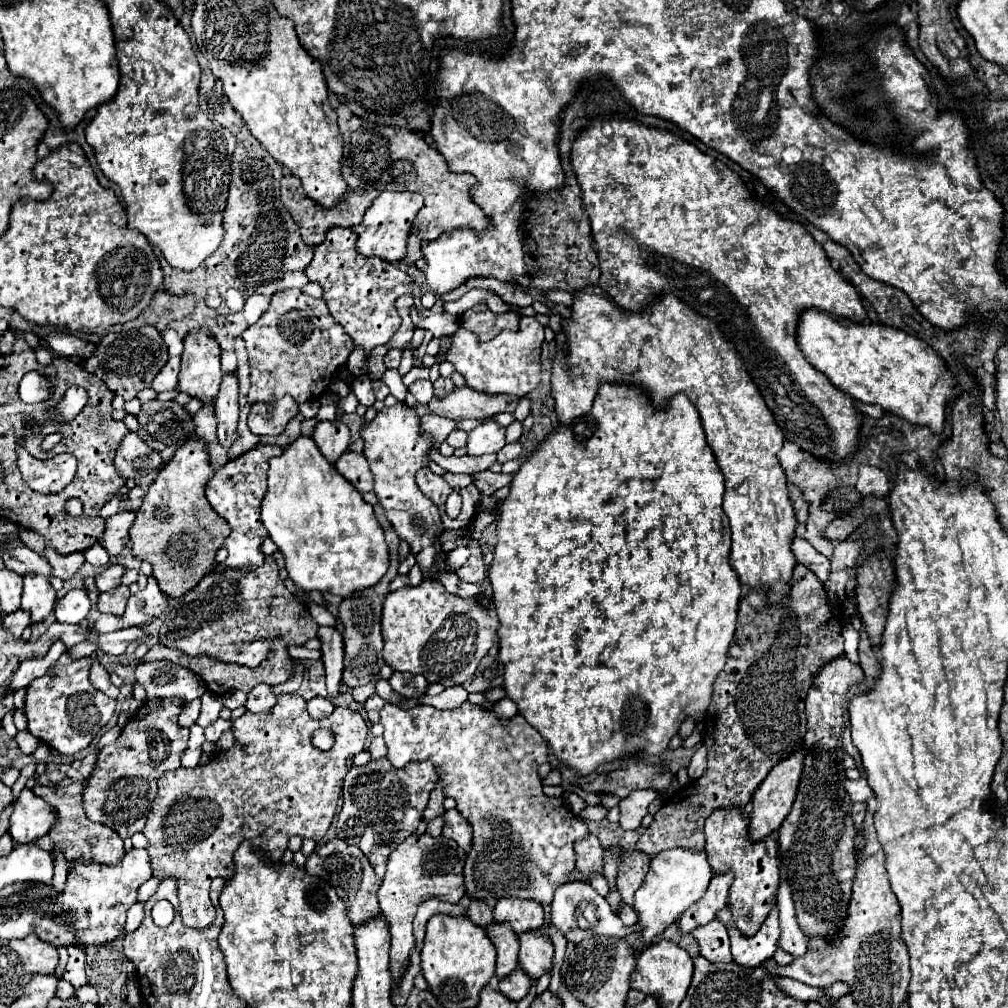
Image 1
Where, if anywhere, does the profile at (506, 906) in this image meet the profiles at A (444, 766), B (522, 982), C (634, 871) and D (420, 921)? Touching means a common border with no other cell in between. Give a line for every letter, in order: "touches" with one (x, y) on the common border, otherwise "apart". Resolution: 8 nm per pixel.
A: touches (518, 897)
B: apart
C: apart
D: apart

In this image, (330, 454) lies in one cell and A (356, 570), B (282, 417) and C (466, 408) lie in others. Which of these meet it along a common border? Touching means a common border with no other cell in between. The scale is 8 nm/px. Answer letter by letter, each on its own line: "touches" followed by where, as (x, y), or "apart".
A: touches (320, 451)
B: apart
C: apart

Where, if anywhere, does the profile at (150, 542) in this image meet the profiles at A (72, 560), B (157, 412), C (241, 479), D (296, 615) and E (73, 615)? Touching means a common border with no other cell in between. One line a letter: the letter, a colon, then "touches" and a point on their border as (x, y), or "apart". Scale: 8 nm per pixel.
A: apart
B: touches (184, 441)
C: touches (216, 511)
D: touches (198, 583)
E: apart

